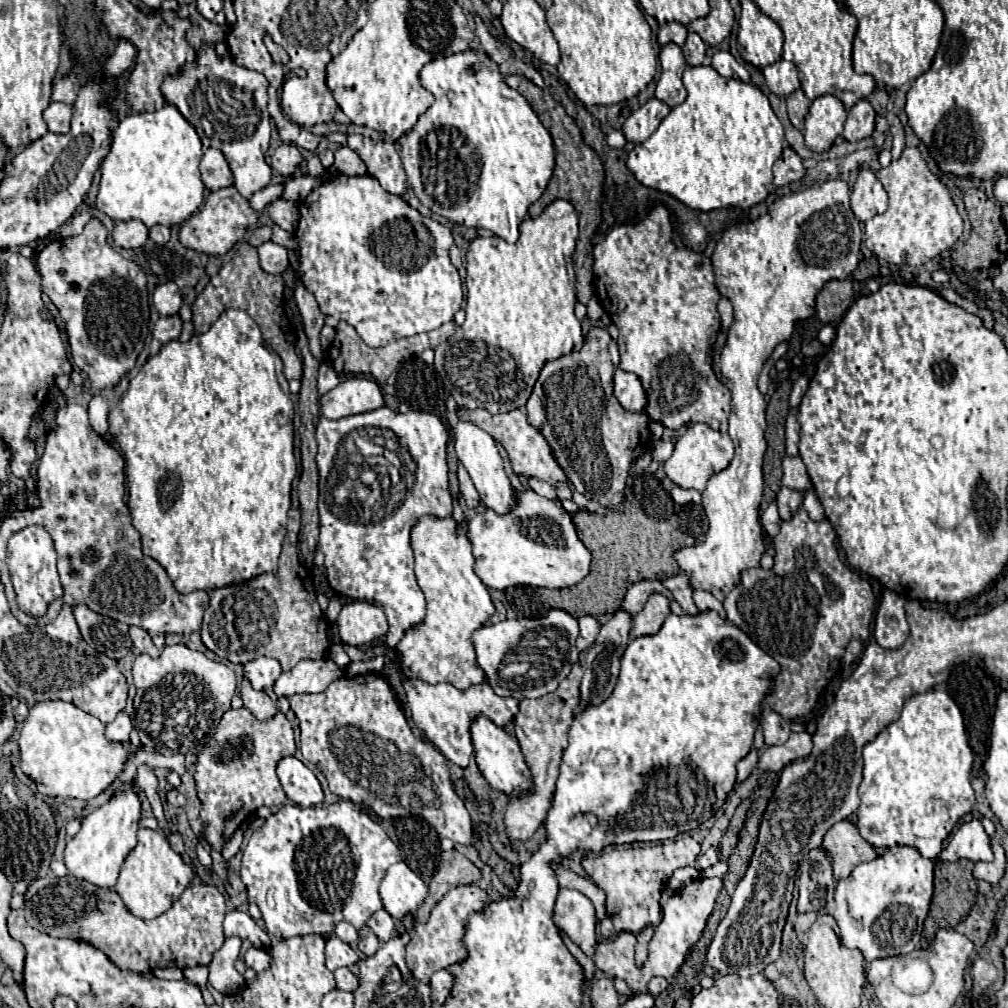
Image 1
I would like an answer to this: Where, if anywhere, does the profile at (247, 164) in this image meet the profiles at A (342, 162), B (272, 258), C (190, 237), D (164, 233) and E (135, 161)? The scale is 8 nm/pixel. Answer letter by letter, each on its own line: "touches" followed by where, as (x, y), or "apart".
A: apart
B: apart
C: touches (240, 193)
D: apart
E: touches (188, 122)

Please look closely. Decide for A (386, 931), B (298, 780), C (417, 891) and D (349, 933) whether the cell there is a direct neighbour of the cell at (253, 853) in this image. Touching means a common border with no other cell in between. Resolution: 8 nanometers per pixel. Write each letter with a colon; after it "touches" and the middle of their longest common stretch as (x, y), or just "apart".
A: touches (370, 916)
B: touches (305, 806)
C: touches (381, 880)
D: touches (348, 922)

